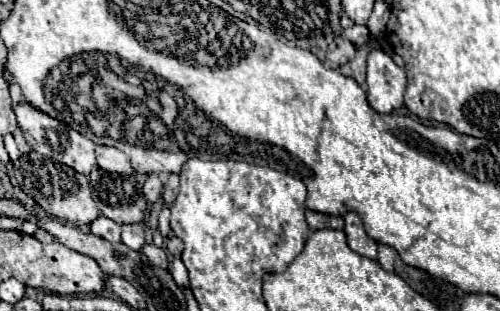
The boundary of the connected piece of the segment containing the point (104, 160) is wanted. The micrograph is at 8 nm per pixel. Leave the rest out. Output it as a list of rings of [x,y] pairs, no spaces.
[[[96,146],[96,162],[106,172],[132,174],[130,158],[122,150],[118,150],[114,146]]]

